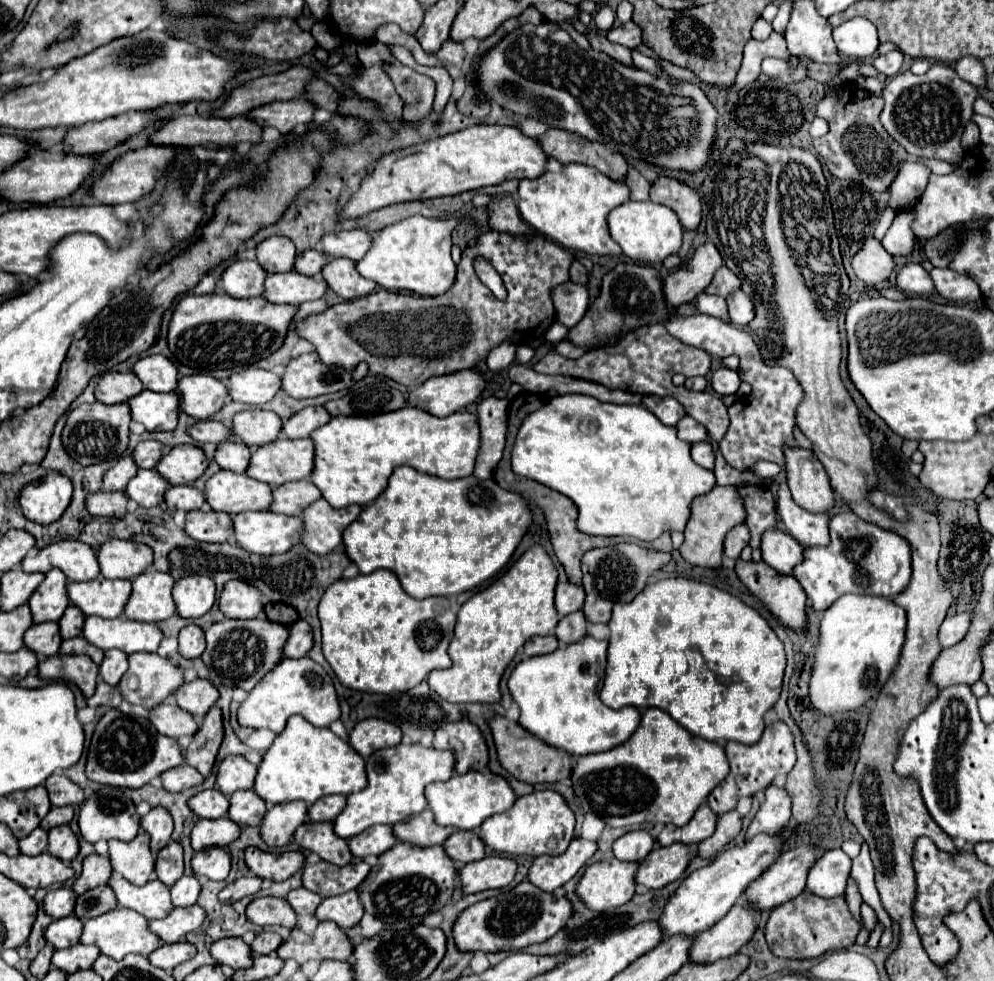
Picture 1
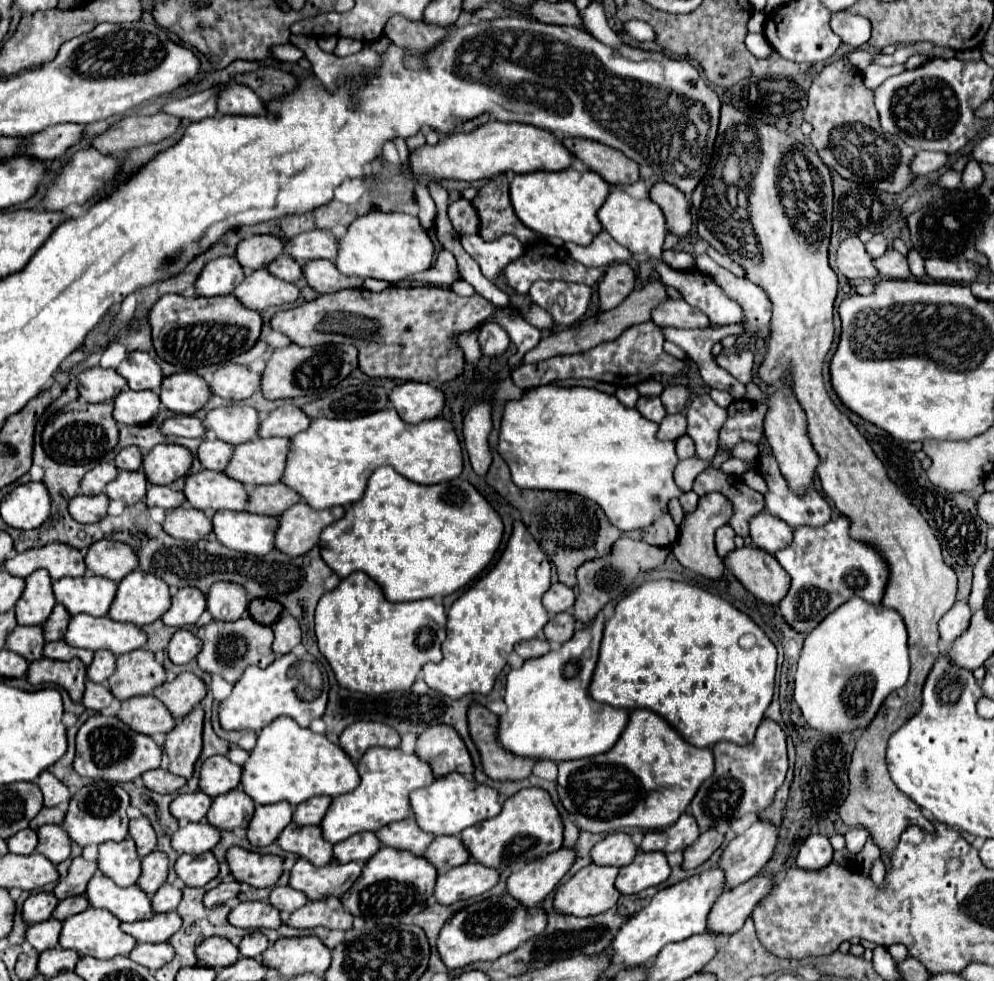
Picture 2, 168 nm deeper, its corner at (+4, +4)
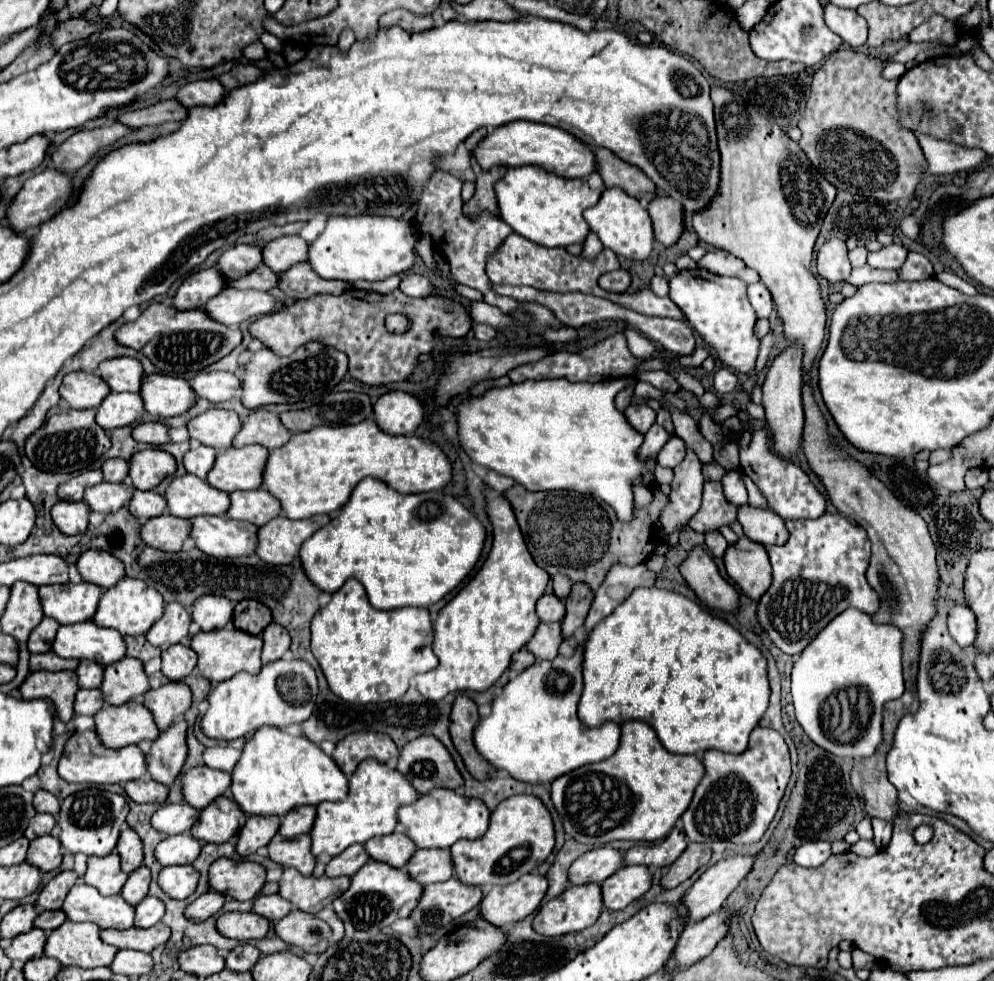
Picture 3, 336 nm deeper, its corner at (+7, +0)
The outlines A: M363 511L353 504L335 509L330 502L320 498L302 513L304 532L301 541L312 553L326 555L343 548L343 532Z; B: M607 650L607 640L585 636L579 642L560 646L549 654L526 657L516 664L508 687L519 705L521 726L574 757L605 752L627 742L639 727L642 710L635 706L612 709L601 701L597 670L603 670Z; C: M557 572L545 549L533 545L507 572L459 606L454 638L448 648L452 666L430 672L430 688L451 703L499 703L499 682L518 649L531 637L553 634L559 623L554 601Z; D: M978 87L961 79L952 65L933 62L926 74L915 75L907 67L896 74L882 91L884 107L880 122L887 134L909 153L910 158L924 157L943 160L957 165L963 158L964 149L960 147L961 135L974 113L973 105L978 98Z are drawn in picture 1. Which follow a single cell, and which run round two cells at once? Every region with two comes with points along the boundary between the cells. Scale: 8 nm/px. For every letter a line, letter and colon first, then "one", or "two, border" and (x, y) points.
A: one
B: one
C: one
D: one

